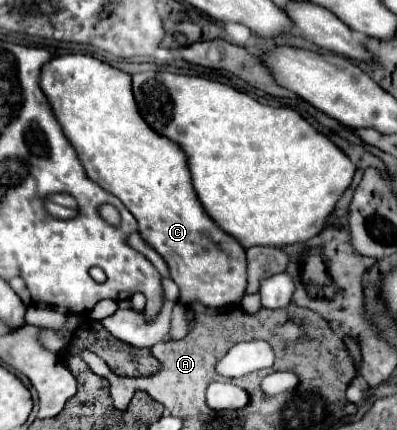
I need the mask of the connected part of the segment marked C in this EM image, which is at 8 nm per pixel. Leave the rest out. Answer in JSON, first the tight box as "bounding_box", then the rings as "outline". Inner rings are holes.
{"bounding_box":[39,54,247,308],"outline":[[[63,54],[43,64],[39,86],[53,110],[53,116],[59,120],[63,132],[67,134],[67,140],[77,152],[87,176],[105,192],[111,192],[125,204],[125,208],[137,218],[139,234],[143,236],[143,240],[147,240],[169,264],[171,278],[181,290],[181,302],[189,304],[191,300],[199,300],[201,304],[211,308],[239,304],[247,288],[245,250],[235,244],[231,236],[219,232],[219,228],[215,228],[215,224],[207,220],[203,208],[199,208],[199,200],[195,200],[183,152],[169,144],[167,138],[155,136],[155,132],[151,132],[151,128],[143,124],[143,118],[135,108],[131,76],[89,54]]]}

